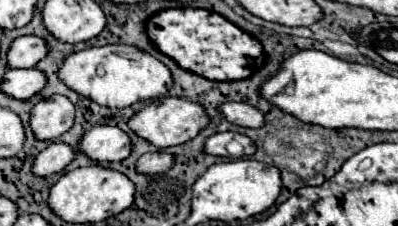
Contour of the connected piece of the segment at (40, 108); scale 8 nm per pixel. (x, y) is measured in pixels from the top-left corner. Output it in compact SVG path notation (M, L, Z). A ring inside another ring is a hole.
M55 94L51 98L39 100L31 108L29 126L35 138L57 140L73 126L73 118L75 118L75 106L65 96Z

